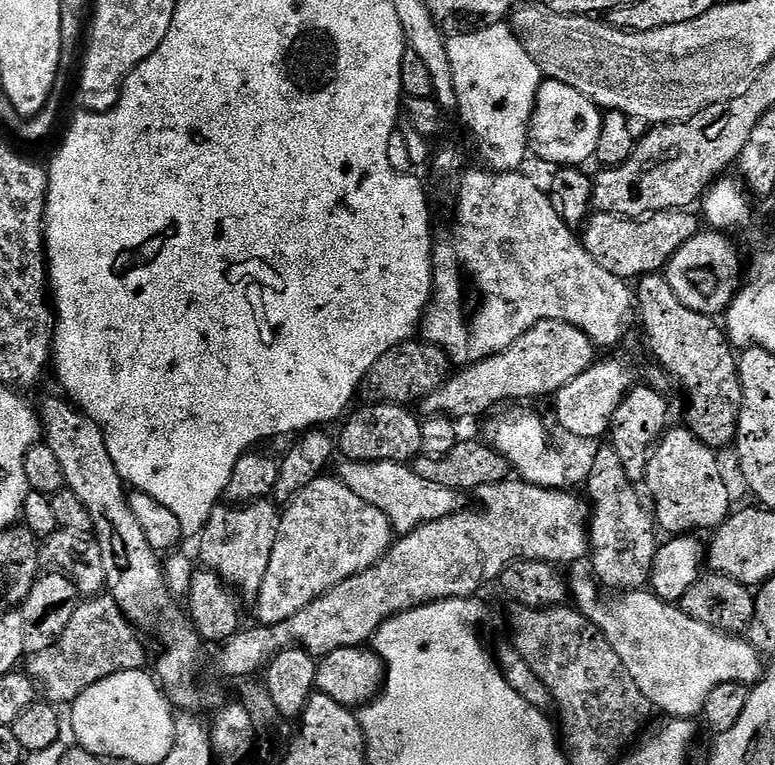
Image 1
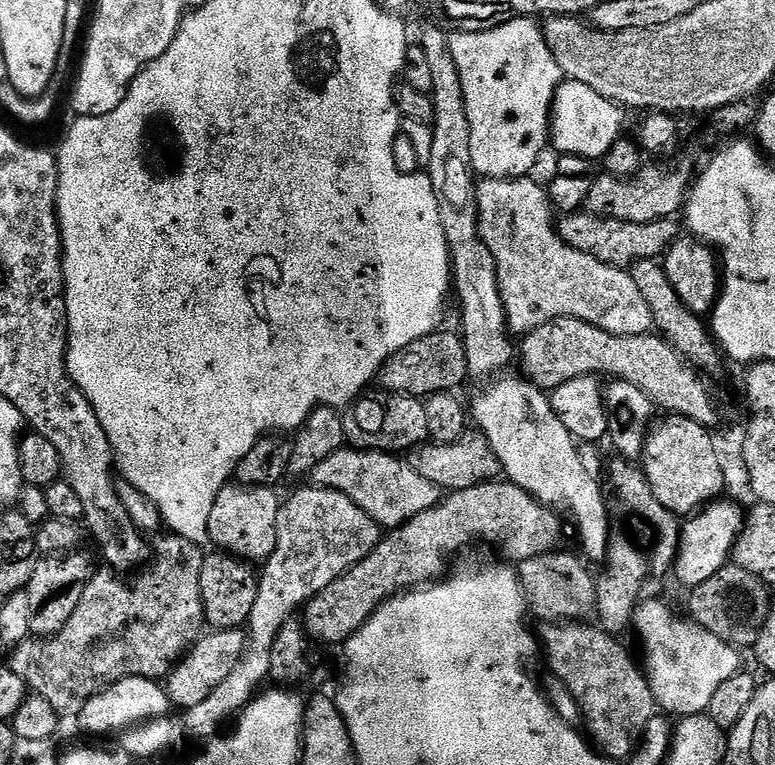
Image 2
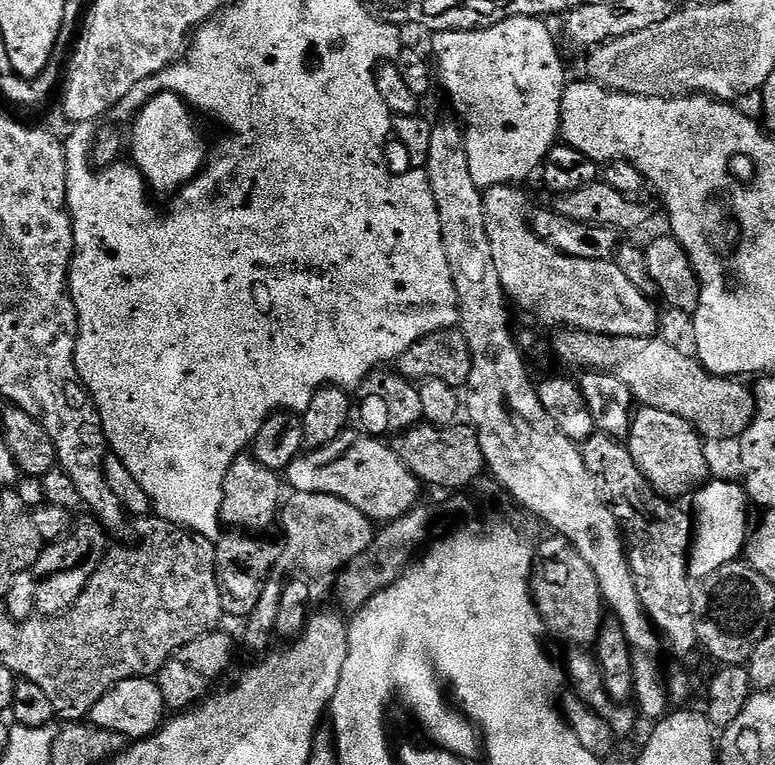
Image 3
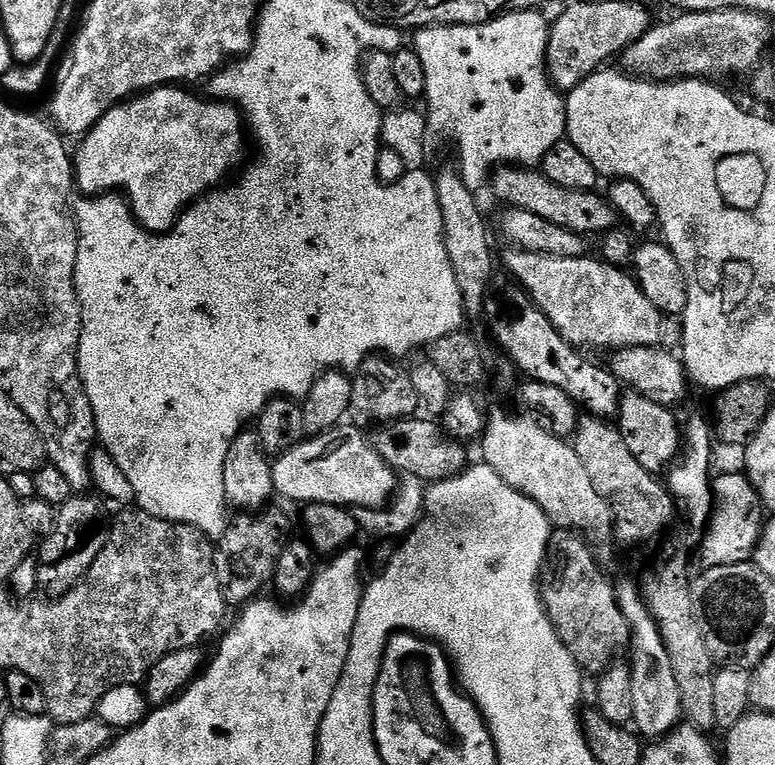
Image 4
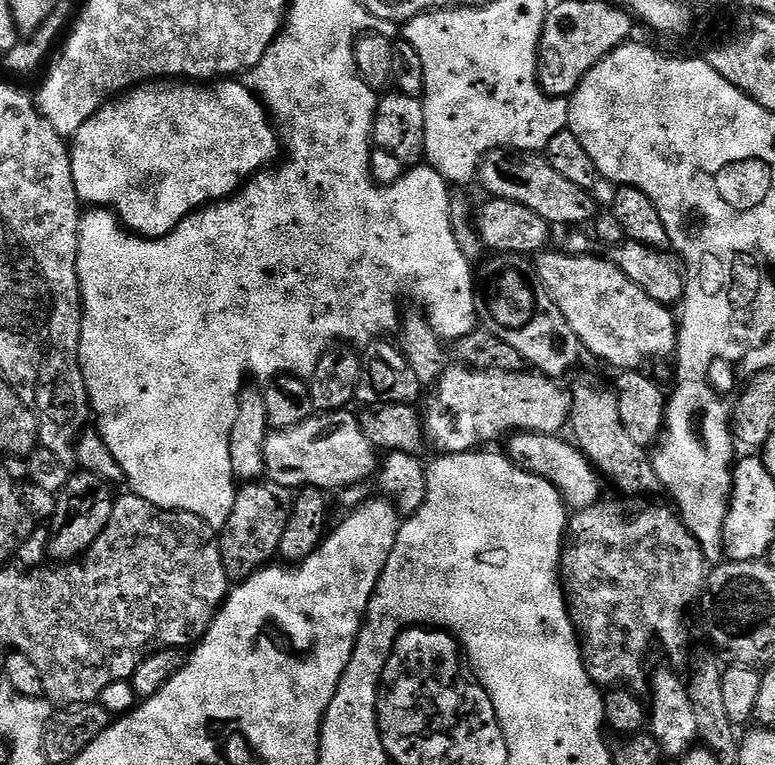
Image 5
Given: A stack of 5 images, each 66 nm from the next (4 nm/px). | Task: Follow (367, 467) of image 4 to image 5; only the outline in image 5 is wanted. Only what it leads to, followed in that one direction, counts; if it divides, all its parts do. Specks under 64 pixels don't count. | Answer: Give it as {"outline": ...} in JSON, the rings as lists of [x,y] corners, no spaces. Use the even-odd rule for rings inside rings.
{"outline":[[[341,410],[321,418],[312,418],[316,420],[305,418],[297,428],[290,428],[287,432],[275,431],[269,435],[264,443],[267,479],[277,489],[319,490],[324,494],[358,483],[364,476],[364,468],[356,457],[356,440],[364,440],[364,429],[350,413]]]}

